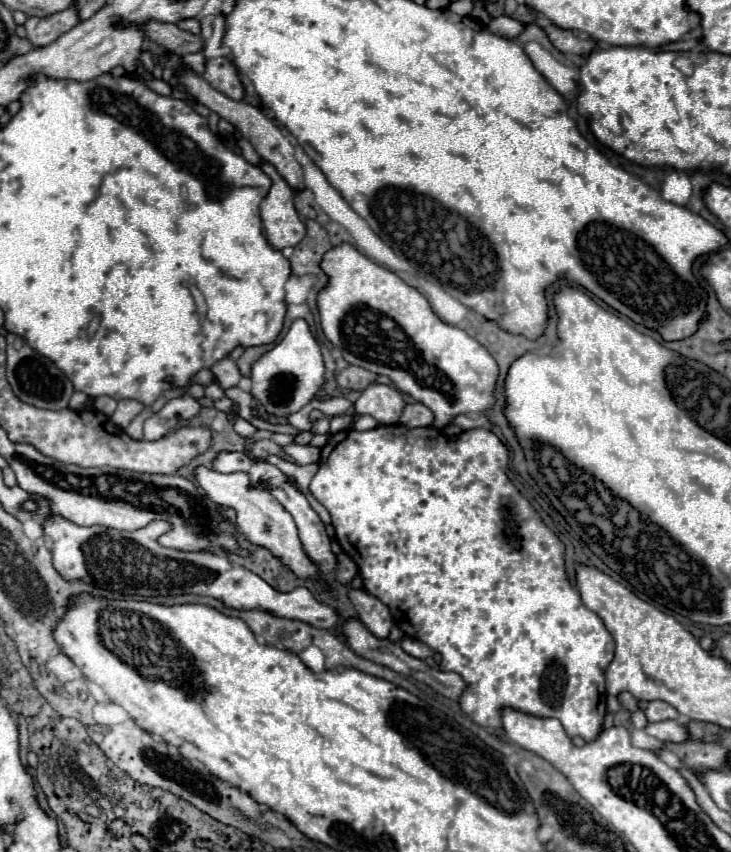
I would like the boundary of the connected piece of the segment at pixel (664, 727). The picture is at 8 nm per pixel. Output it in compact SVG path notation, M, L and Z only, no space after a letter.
M665 720L665 722L657 722L657 724L647 724L645 732L655 736L657 740L663 740L663 742L685 742L687 740L685 724L677 722L677 720Z

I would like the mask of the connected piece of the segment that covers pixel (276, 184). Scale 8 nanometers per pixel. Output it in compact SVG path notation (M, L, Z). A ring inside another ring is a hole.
M261 160L259 166L273 182L267 198L261 202L261 220L265 236L269 244L277 250L285 246L295 246L305 236L305 224L301 222L293 206L295 192L289 188L289 184L285 184L283 176L277 172L277 168L273 168L273 164Z

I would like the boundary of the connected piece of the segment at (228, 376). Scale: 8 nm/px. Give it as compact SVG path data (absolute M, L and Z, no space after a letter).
M229 358L217 362L217 364L211 368L211 372L213 372L213 376L215 376L215 382L217 382L223 390L237 386L239 380L241 380L241 374L239 374L237 364L235 364L233 360L229 360Z

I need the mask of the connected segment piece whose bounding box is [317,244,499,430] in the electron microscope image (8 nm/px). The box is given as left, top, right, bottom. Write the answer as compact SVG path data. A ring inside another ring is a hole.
M339 244L325 252L321 260L321 270L327 276L327 284L317 294L321 328L325 338L343 352L343 358L349 364L389 376L401 392L425 404L435 414L433 426L439 430L447 428L457 414L487 412L495 406L495 384L499 378L497 362L465 330L441 322L433 314L423 294L407 286L391 270L371 262L351 244Z

